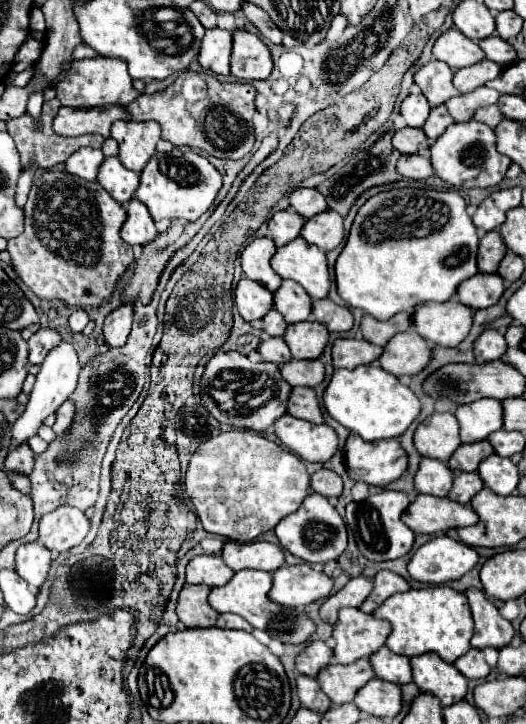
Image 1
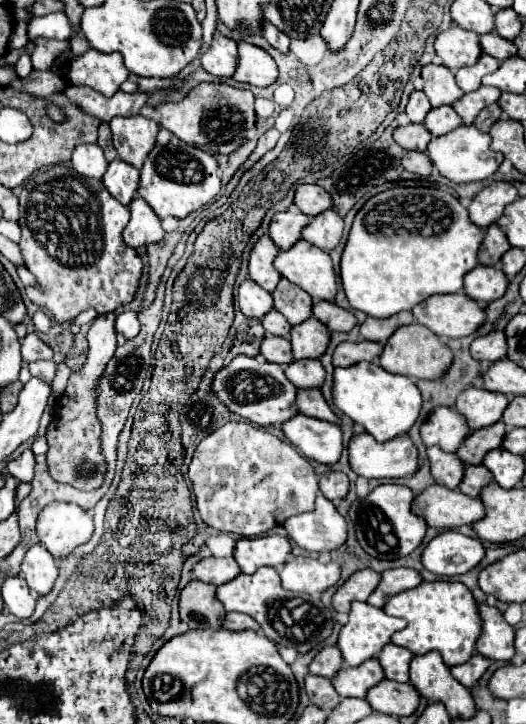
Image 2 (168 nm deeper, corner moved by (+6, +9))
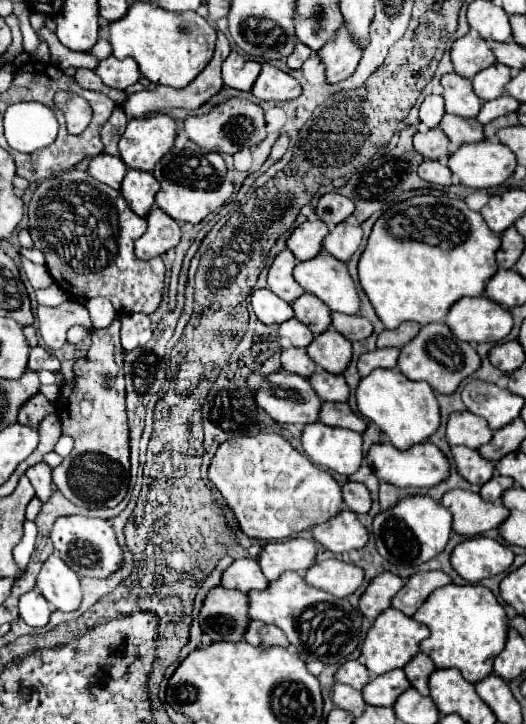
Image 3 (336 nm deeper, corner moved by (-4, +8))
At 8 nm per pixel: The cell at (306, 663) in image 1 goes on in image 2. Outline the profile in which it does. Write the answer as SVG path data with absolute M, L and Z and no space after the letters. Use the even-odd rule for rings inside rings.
M324 646L316 652L316 656L312 658L308 672L310 674L318 674L324 678L332 678L342 666L342 654L336 646Z

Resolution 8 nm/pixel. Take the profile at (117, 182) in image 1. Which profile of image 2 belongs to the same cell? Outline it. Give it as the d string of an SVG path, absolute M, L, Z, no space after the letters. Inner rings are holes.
M112 160L106 168L106 174L102 176L102 182L106 186L106 190L122 204L130 204L130 200L134 198L136 190L138 190L138 182L140 182L140 172L136 168L132 168L130 164L122 162L122 160Z

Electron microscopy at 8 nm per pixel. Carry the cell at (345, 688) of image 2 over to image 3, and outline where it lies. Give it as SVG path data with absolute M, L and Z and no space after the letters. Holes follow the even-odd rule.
M394 669L390 673L384 673L382 677L374 677L364 689L364 701L374 707L392 707L396 699L402 695L402 691L410 689L410 681L406 679L406 673L402 669Z

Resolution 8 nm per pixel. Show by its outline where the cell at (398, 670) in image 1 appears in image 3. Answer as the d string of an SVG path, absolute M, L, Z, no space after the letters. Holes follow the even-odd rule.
M418 653L406 667L404 673L408 677L408 681L412 683L412 687L422 693L428 695L428 679L430 675L436 671L436 665L430 661L430 657L426 657L426 653Z

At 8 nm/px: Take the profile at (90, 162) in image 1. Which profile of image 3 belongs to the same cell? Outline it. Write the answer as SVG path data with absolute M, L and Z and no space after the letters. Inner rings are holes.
M100 153L90 161L88 173L98 179L100 183L110 185L112 189L120 189L122 179L126 175L126 165L120 157L108 155L108 153Z

